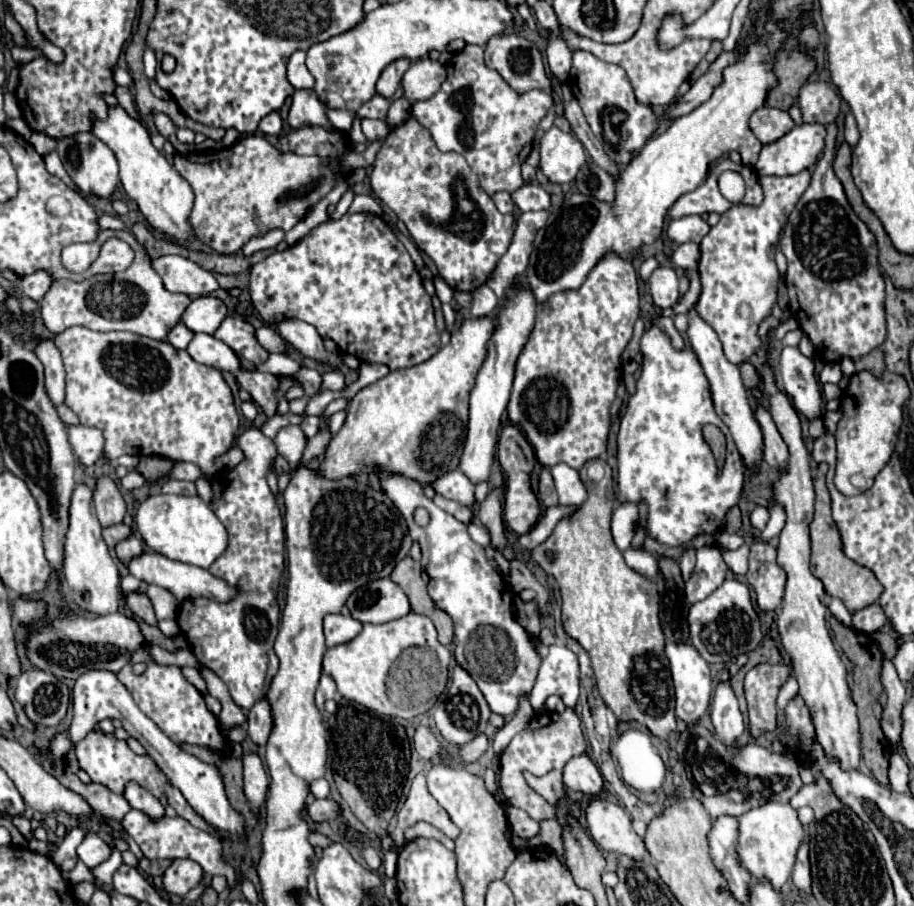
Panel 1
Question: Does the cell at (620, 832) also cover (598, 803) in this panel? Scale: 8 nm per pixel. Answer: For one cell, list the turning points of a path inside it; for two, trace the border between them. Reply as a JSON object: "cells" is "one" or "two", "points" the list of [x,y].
{"cells":"one","points":[[619,826],[605,818]]}

